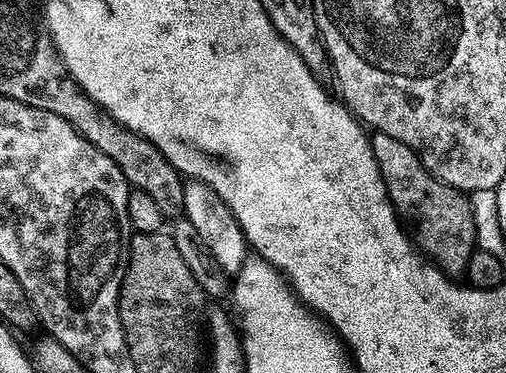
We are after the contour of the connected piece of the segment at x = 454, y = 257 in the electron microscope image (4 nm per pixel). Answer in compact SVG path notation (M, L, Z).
M375 132L370 137L370 146L376 155L376 163L380 167L380 175L386 184L390 202L394 204L403 222L409 225L410 221L409 228L422 251L447 274L465 274L468 259L476 248L474 213L466 202L469 200L449 183L437 181L422 165L422 160L407 145L400 143L400 139Z

